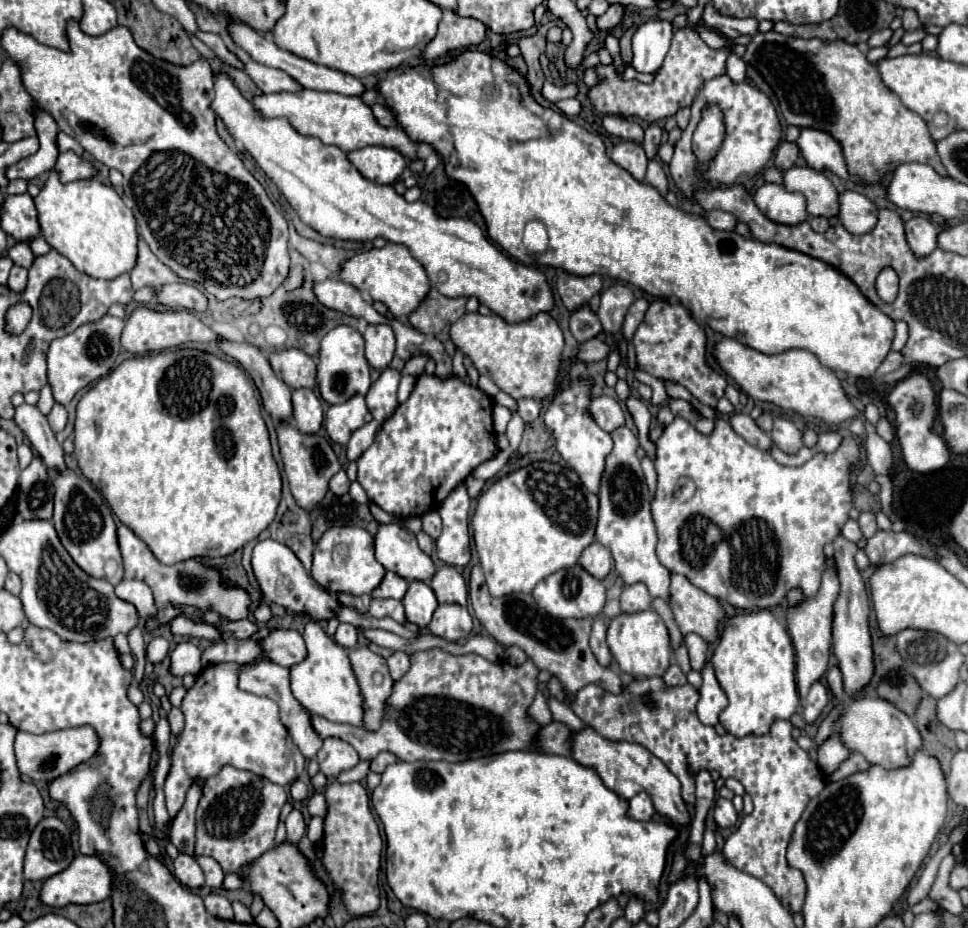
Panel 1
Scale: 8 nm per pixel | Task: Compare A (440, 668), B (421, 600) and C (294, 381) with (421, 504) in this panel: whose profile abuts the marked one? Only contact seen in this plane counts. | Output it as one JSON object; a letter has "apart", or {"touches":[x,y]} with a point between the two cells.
{"A":"apart","B":"apart","C":"apart"}

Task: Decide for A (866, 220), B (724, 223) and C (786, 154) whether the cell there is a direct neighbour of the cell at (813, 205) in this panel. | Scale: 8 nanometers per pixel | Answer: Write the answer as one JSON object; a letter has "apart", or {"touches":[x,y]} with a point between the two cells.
{"A":{"touches":[838,204]},"B":"apart","C":{"touches":[788,168]}}

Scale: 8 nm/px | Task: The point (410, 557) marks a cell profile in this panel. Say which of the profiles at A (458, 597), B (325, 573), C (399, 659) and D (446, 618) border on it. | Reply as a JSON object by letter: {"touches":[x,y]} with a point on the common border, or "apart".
{"A":{"touches":[433,575]},"B":{"touches":[375,556]},"C":"apart","D":"apart"}

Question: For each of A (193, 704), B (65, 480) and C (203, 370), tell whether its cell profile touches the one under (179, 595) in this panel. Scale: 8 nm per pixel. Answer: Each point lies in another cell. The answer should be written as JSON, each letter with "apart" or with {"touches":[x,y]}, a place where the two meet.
{"A":"apart","B":{"touches":[116,535]},"C":{"touches":[152,552]}}

